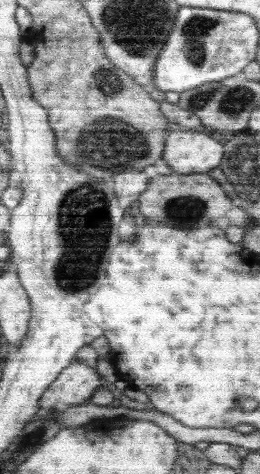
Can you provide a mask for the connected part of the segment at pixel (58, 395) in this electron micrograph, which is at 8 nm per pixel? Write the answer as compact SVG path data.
M73 362L58 375L54 383L40 399L41 411L50 410L57 404L76 406L89 401L96 388L104 385L104 380L96 368L83 362Z

